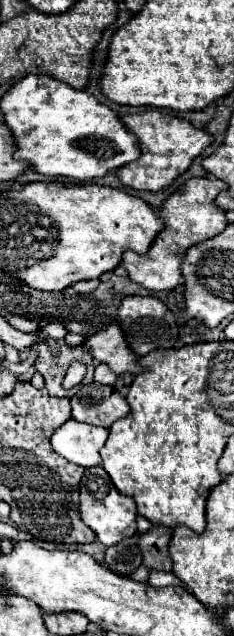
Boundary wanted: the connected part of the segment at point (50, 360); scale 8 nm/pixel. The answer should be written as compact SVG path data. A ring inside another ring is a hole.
M40 339L34 343L34 347L38 349L38 357L34 361L34 369L38 373L42 373L44 381L46 381L46 389L50 395L54 397L72 397L76 395L78 387L66 391L62 387L66 369L72 361L82 361L88 369L88 375L84 377L82 385L92 383L92 373L94 373L94 365L92 365L92 357L82 349L82 347L70 347L66 345L64 339Z

